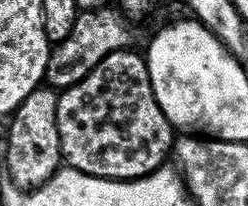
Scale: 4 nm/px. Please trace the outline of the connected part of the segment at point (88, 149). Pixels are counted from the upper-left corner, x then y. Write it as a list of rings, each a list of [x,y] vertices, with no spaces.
[[[132,51],[111,52],[104,63],[96,65],[79,84],[56,97],[56,121],[63,163],[86,176],[103,176],[106,180],[139,180],[161,167],[173,151],[174,129],[166,118],[163,106],[156,101],[148,61],[141,53],[139,56]]]

